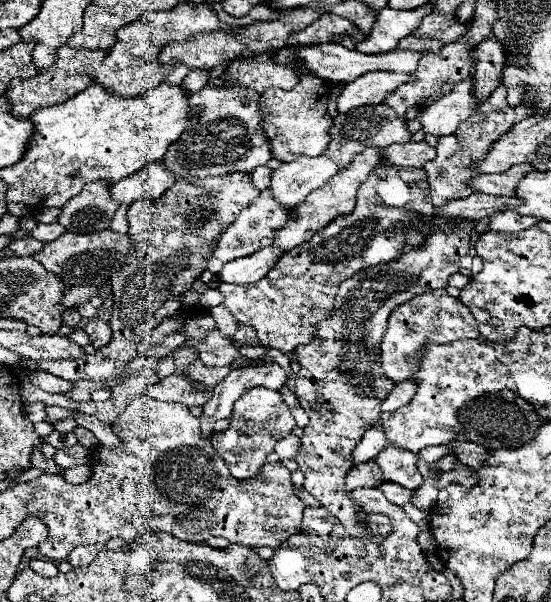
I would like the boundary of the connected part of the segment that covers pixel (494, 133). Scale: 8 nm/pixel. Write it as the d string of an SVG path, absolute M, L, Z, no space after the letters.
M498 86L496 92L492 92L492 96L486 102L478 104L472 116L468 116L468 120L464 120L454 134L442 136L436 146L436 152L438 152L436 158L424 166L428 174L432 204L440 206L450 198L468 196L468 180L478 176L476 172L472 172L472 160L480 160L480 156L484 156L484 152L488 152L488 148L492 146L492 140L498 140L504 132L508 132L512 124L528 118L530 114L532 114L532 108L528 104L522 104L516 108L508 106L504 86Z

